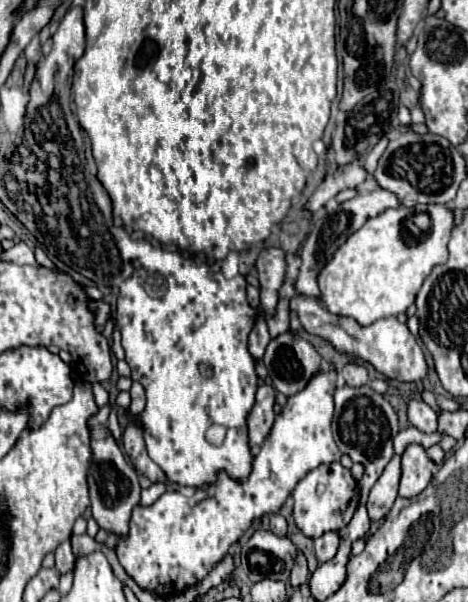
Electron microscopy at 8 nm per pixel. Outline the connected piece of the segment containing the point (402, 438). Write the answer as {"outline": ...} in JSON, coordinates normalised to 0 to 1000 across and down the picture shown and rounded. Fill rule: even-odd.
{"outline":[[[874,708],[870,711],[857,713],[853,719],[838,728],[842,752],[846,756],[857,756],[868,741],[878,736],[891,736],[902,739],[908,746],[934,738],[942,731],[942,721],[925,719],[910,721],[887,711],[885,708]]]}

